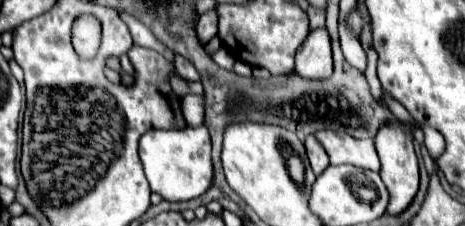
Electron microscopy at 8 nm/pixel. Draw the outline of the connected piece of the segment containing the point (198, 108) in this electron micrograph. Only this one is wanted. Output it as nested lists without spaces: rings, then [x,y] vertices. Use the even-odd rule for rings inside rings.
[[[187,94],[181,100],[182,113],[188,126],[203,124],[205,101],[202,95]]]

